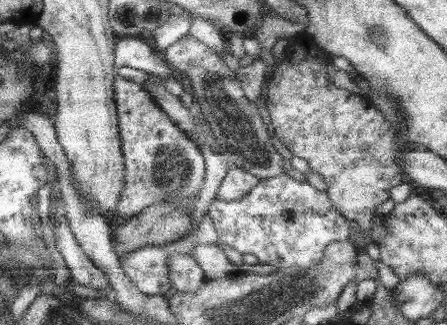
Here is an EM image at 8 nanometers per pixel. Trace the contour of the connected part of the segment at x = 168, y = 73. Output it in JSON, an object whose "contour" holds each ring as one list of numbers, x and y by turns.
{"contour":[[131,37,117,38,112,67,114,71,119,67,143,71,143,73,155,75,159,79,173,76,173,72,167,66,161,52,153,50,149,41]]}

